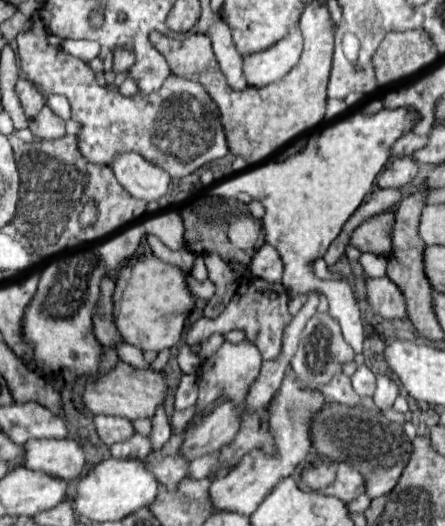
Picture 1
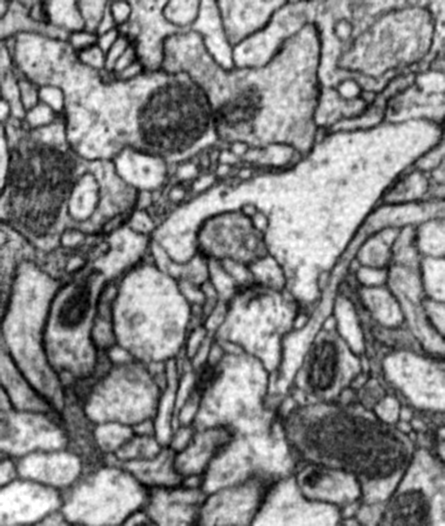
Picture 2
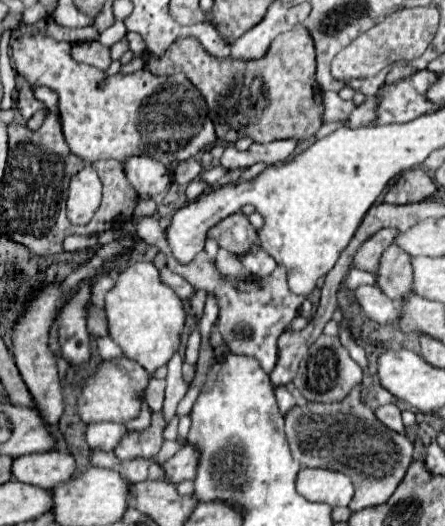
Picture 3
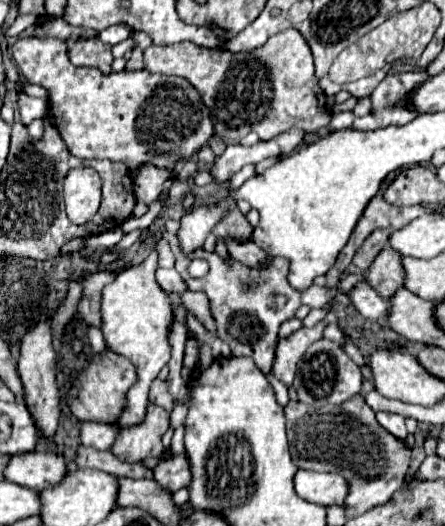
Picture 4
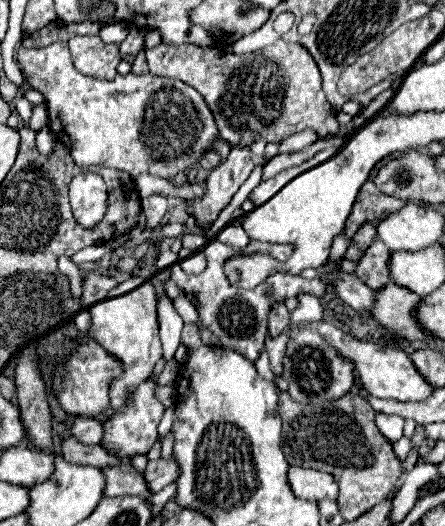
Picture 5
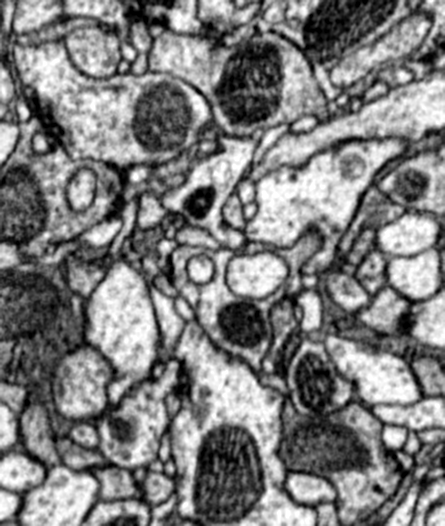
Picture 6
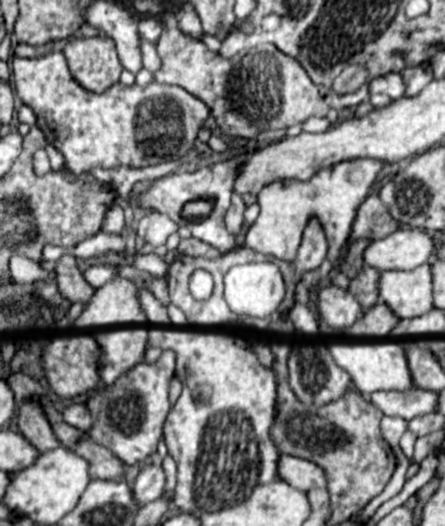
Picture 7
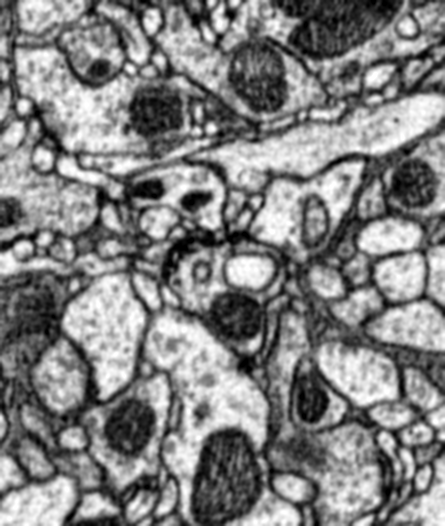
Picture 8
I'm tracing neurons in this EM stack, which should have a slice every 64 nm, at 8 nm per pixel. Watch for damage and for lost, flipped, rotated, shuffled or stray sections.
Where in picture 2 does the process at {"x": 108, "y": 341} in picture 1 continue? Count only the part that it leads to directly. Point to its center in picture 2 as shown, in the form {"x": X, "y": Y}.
{"x": 102, "y": 330}

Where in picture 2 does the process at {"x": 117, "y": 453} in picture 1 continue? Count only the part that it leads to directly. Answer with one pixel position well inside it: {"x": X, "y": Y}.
{"x": 141, "y": 447}

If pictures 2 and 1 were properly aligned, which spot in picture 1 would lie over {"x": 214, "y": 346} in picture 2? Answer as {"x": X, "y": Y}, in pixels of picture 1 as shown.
{"x": 210, "y": 338}

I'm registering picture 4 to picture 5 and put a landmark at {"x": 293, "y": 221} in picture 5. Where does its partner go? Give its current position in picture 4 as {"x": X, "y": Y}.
{"x": 298, "y": 227}

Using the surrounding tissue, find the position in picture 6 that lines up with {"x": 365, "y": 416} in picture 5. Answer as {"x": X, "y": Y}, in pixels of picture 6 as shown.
{"x": 369, "y": 421}

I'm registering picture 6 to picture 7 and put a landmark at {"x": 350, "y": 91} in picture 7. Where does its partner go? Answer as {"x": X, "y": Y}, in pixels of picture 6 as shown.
{"x": 350, "y": 82}

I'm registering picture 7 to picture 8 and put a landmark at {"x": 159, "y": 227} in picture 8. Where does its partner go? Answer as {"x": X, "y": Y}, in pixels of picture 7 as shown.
{"x": 159, "y": 237}

